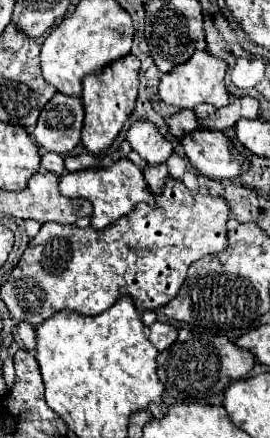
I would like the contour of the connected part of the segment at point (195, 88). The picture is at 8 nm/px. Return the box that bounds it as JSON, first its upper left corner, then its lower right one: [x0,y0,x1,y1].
[160,51,230,109]

